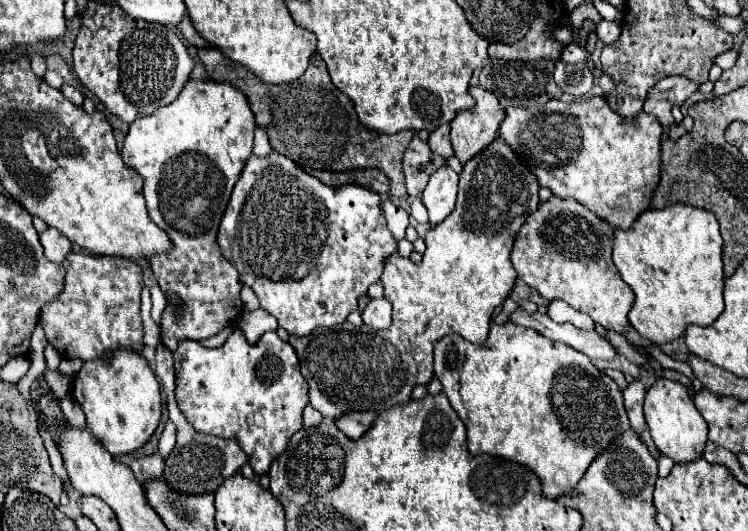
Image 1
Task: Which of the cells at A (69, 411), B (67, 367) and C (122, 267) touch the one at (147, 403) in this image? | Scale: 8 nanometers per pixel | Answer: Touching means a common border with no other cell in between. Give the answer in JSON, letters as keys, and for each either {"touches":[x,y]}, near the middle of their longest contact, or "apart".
{"A":{"touches":[81,408]},"B":{"touches":[79,370]},"C":{"touches":[123,349]}}

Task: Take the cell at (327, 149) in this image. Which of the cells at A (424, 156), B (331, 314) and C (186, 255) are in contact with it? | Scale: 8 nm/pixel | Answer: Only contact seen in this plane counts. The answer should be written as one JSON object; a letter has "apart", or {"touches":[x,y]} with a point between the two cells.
{"A":{"touches":[401,166]},"B":{"touches":[289,159]},"C":{"touches":[241,93]}}

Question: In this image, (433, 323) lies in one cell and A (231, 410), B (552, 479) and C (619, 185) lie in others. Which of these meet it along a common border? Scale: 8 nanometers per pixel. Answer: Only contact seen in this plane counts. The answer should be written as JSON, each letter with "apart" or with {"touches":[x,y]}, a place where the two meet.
{"A":{"touches":[299,369]},"B":{"touches":[463,339]},"C":{"touches":[520,160]}}

